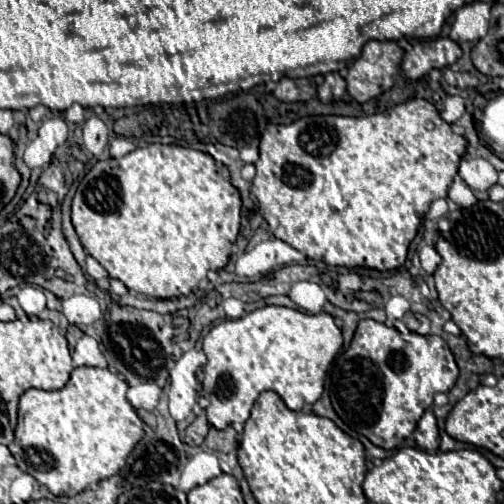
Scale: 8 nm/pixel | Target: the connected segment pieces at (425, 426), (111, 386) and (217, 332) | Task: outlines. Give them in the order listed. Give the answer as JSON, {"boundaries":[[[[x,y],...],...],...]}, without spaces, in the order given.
{"boundaries":[[[[427,410],[423,414],[423,418],[419,420],[415,438],[421,448],[437,448],[439,446],[439,428],[437,428],[437,420],[431,410]]],[[[81,366],[71,372],[69,382],[61,390],[37,390],[29,388],[19,398],[19,418],[15,428],[15,440],[9,444],[17,466],[31,474],[41,486],[45,486],[55,496],[75,496],[83,492],[93,482],[115,476],[133,450],[133,446],[143,438],[143,422],[137,416],[135,408],[125,398],[127,382],[107,368],[89,368]]],[[[263,306],[239,320],[225,320],[213,326],[203,338],[203,352],[207,356],[207,364],[203,366],[203,396],[209,400],[209,408],[205,410],[209,422],[217,430],[223,430],[233,422],[243,424],[249,418],[253,402],[263,390],[277,392],[291,410],[301,410],[305,404],[315,404],[321,398],[327,368],[341,346],[341,330],[335,324],[335,318],[327,312],[305,314],[285,306]]]]}

